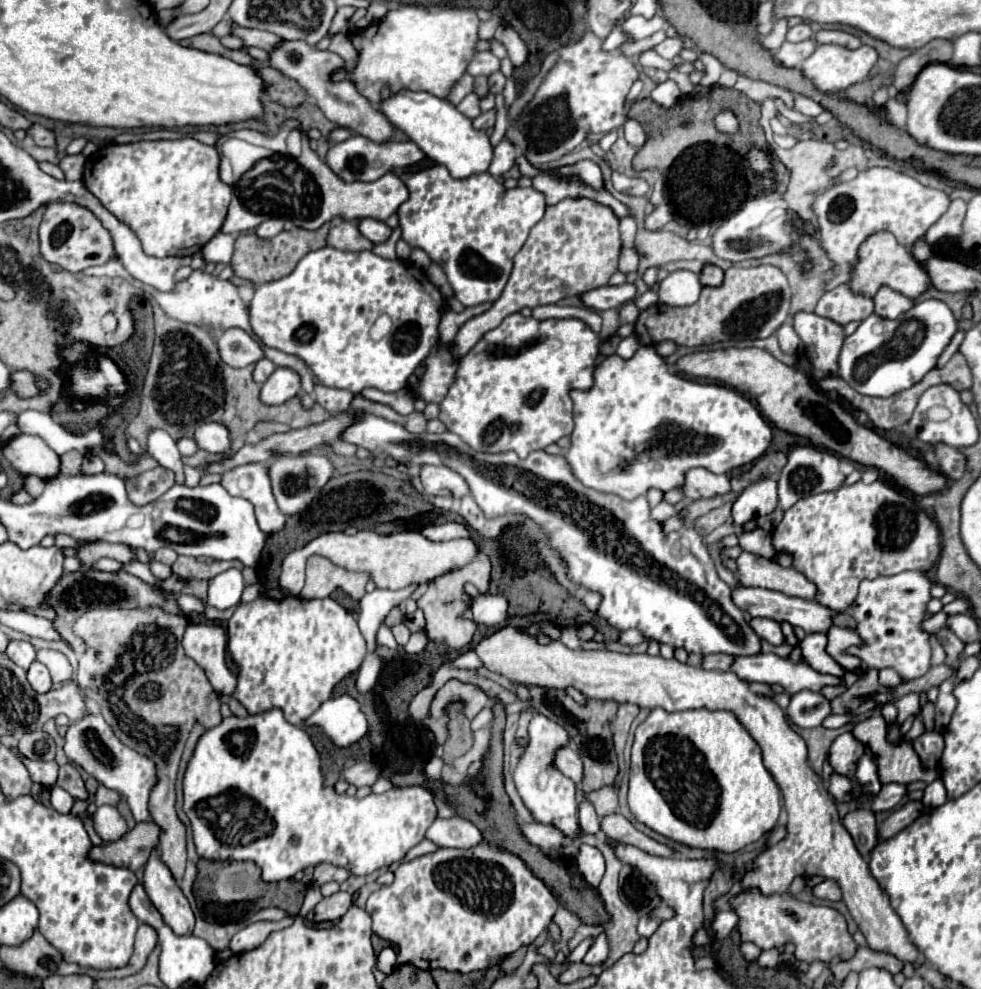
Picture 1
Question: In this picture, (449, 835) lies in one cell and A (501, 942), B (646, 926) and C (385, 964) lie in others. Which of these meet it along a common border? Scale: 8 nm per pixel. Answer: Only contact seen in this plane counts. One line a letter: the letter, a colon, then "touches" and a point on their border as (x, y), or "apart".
A: touches (461, 848)
B: apart
C: apart

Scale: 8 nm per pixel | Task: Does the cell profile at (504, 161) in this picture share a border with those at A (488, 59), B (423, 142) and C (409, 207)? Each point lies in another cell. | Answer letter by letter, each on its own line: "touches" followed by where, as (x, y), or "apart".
A: apart
B: touches (491, 159)
C: touches (493, 175)

